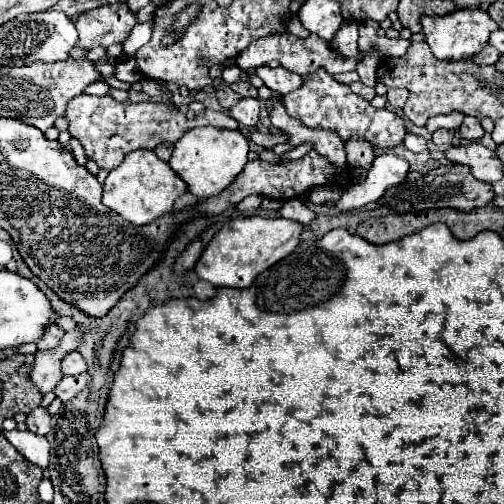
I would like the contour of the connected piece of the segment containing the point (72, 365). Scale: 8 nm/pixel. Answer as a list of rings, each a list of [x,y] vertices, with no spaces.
[[[73,351],[63,359],[63,373],[65,375],[79,375],[87,371],[87,363],[79,351]]]

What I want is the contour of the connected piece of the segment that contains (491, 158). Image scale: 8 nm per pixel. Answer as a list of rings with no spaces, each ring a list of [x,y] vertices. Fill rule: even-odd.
[[[471,141],[471,143],[465,143],[465,145],[457,145],[457,147],[449,147],[445,151],[445,157],[453,163],[461,163],[461,165],[467,165],[471,169],[471,173],[479,179],[479,181],[485,181],[485,183],[495,183],[503,177],[501,173],[501,163],[499,163],[499,157],[495,155],[495,151],[483,147],[481,143],[477,141]]]

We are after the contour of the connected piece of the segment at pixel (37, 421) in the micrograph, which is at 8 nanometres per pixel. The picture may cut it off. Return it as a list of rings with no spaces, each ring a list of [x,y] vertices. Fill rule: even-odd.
[[[45,407],[33,409],[27,415],[27,429],[33,431],[33,433],[39,433],[39,435],[49,433],[49,429],[51,429],[51,415],[49,415],[49,411]]]

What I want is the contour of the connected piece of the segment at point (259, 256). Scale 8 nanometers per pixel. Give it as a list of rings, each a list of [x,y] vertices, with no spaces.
[[[235,217],[231,219],[231,227],[221,227],[221,231],[215,233],[215,237],[203,249],[195,263],[195,273],[213,287],[249,287],[259,273],[293,253],[293,249],[299,245],[301,229],[301,223],[283,217]]]

